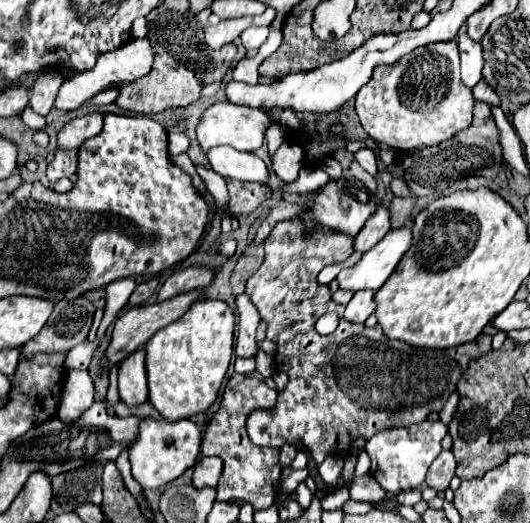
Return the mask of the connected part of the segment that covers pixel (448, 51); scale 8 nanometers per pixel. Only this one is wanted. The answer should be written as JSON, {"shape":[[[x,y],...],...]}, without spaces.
{"shape":[[[455,40],[421,46],[403,56],[395,66],[379,66],[371,82],[355,96],[355,110],[365,132],[395,150],[437,146],[451,140],[471,124],[475,98],[459,76],[459,50]]]}

